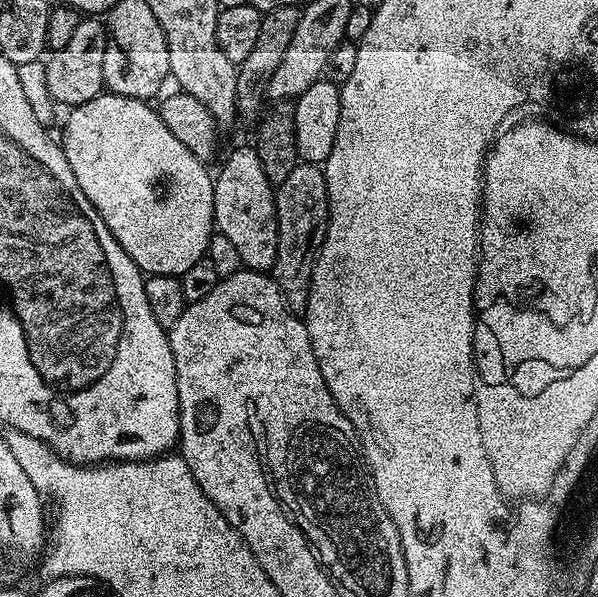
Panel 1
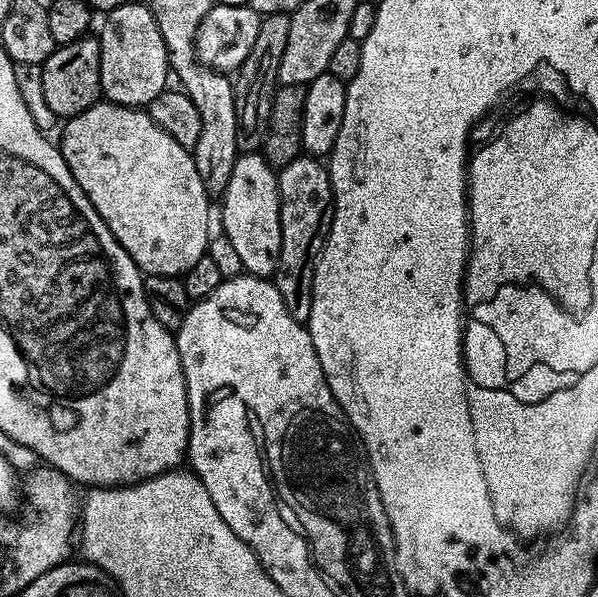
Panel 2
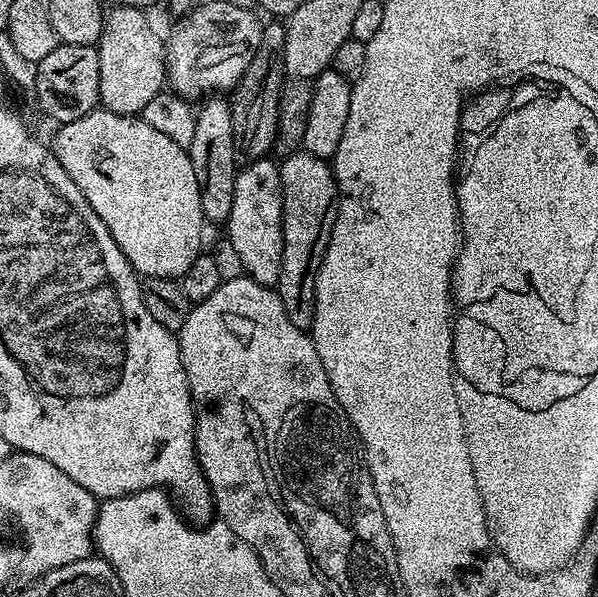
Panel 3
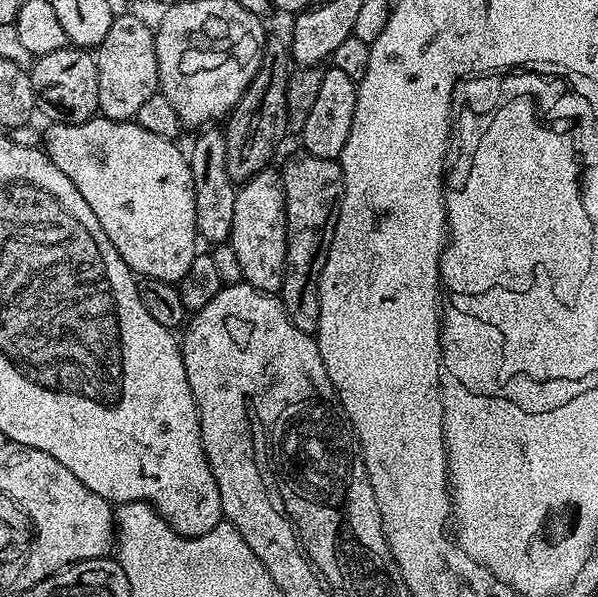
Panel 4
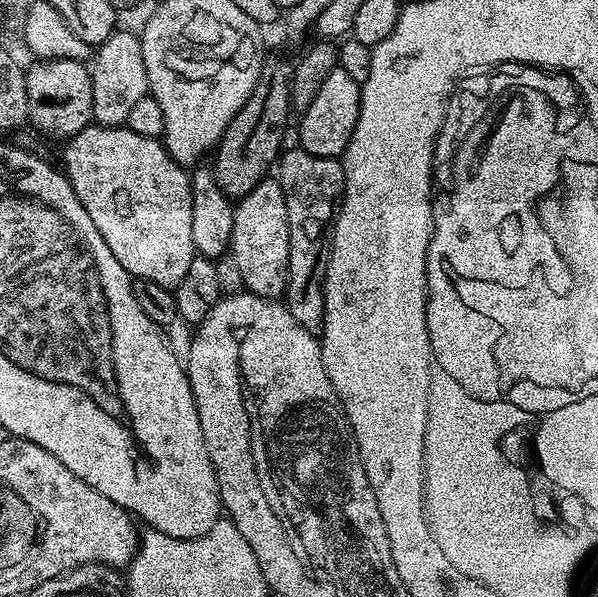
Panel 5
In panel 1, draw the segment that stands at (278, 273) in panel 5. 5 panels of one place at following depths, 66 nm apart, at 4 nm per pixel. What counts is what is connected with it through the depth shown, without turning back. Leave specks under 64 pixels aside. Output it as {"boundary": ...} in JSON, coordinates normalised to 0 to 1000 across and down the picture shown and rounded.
{"boundary":[[[426,246],[395,248],[375,268],[358,295],[358,382],[366,394],[385,399],[398,417],[398,432],[410,451],[446,457],[465,425],[465,365],[458,312],[438,285]]]}

